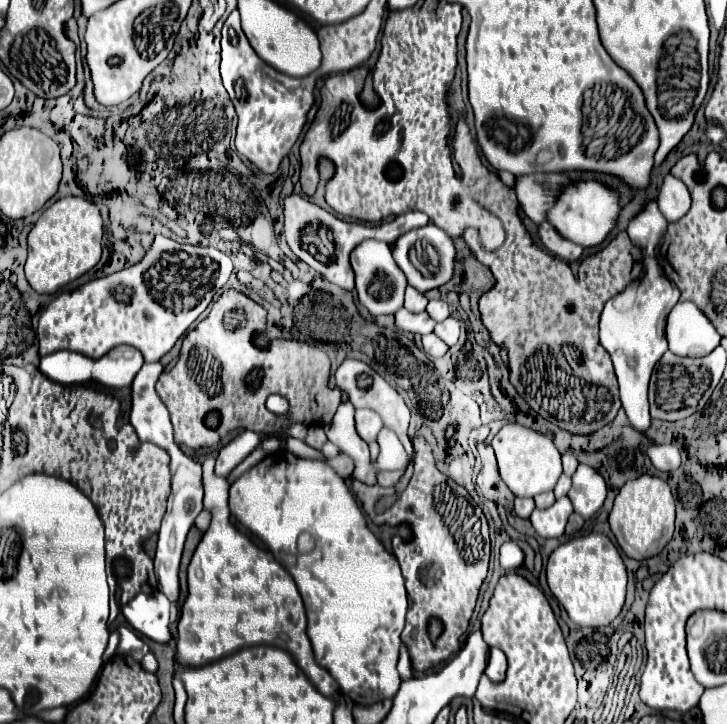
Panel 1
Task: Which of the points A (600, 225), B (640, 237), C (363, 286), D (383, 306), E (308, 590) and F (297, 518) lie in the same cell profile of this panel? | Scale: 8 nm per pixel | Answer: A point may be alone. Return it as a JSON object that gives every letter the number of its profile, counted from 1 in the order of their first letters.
{"A":1,"B":2,"C":3,"D":3,"E":4,"F":4}

